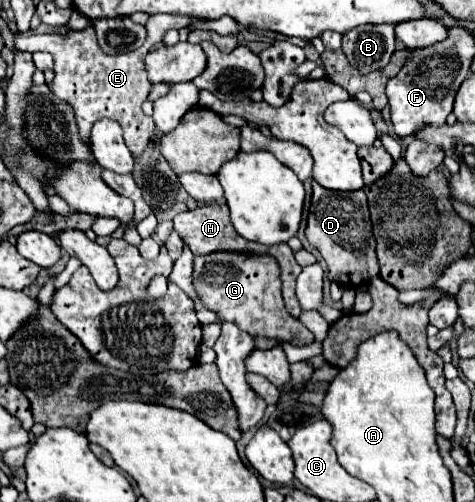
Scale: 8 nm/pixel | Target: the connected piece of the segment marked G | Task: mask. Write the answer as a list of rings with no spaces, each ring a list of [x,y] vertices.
[[[215,251],[193,259],[193,289],[199,301],[221,321],[235,323],[251,337],[271,337],[289,341],[295,347],[311,345],[313,333],[289,315],[281,293],[281,267],[273,255],[245,251]]]

